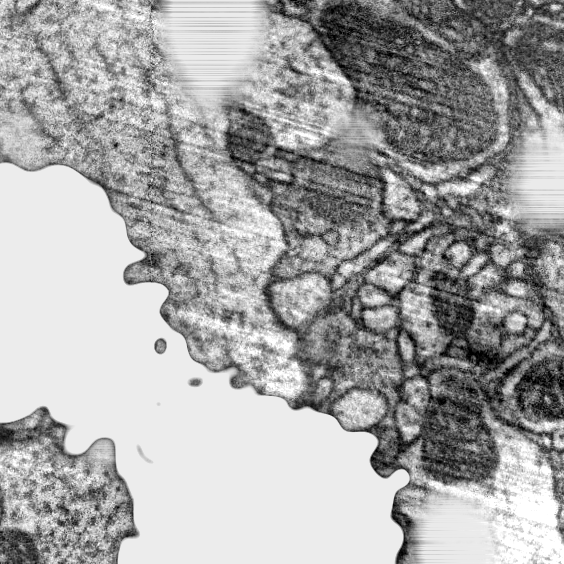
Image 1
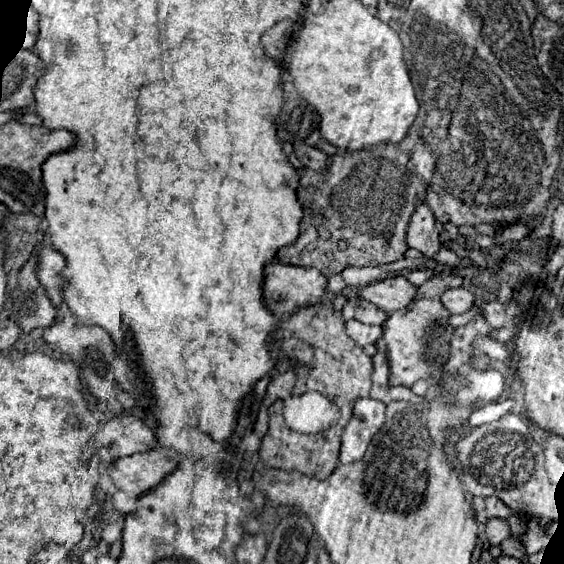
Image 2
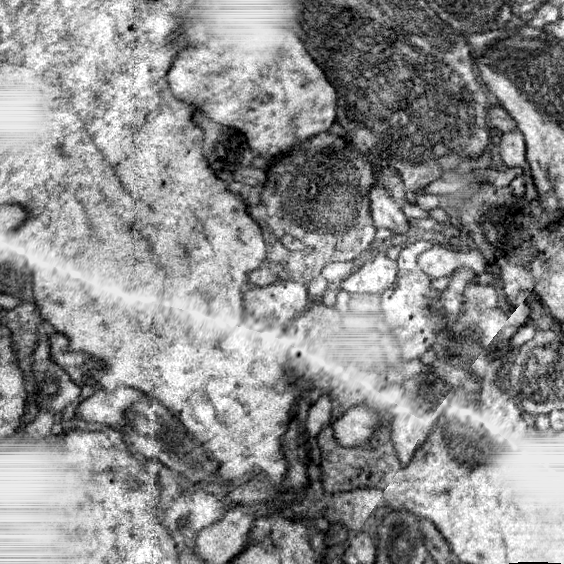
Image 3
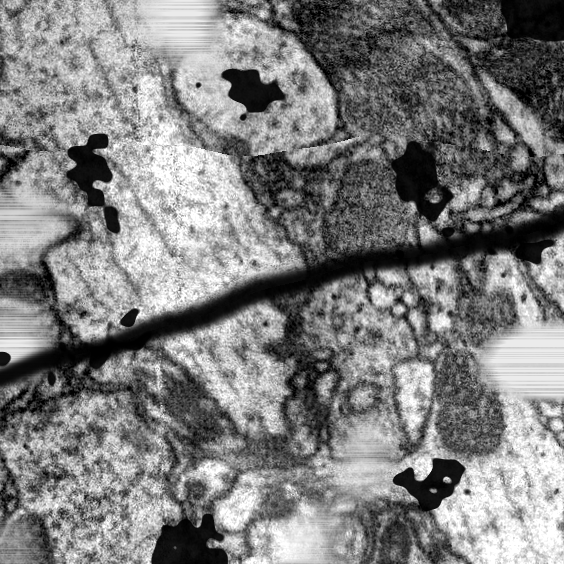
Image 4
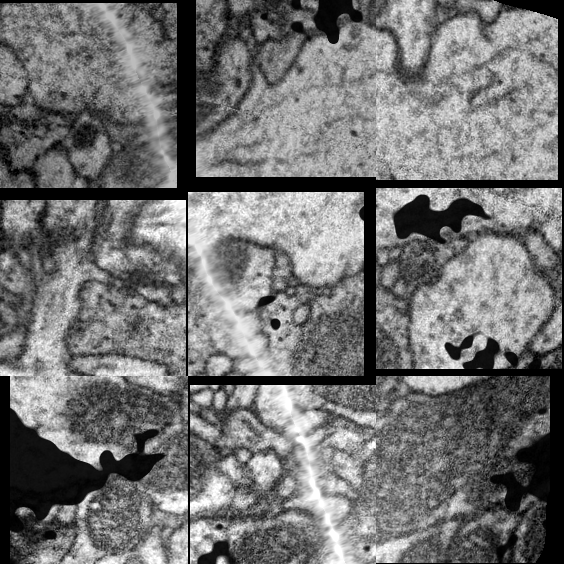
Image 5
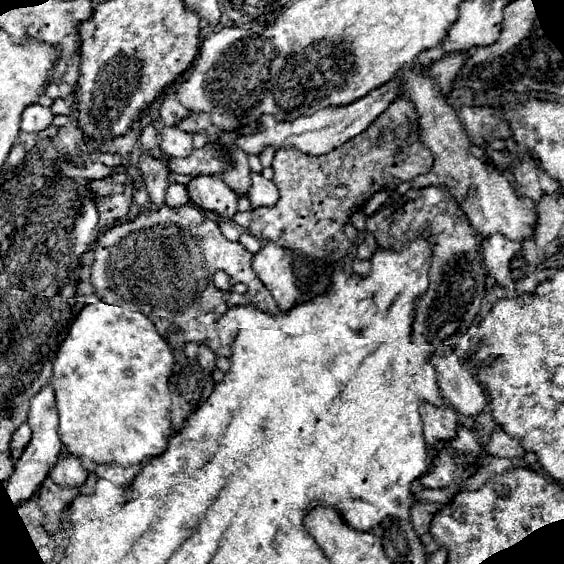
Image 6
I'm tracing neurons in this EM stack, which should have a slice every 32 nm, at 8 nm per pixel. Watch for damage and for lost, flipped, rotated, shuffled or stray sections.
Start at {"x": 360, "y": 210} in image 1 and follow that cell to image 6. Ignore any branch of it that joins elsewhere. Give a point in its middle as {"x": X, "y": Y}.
{"x": 157, "y": 268}

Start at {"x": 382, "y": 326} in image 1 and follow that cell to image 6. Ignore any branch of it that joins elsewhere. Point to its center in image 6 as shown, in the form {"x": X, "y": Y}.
{"x": 263, "y": 192}

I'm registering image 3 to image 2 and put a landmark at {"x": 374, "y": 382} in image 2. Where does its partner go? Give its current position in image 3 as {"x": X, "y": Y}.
{"x": 388, "y": 368}

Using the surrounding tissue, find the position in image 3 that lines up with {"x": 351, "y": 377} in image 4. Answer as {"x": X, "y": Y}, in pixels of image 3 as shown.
{"x": 342, "y": 406}

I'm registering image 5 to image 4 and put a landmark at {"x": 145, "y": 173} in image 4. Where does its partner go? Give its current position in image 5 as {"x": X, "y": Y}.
{"x": 443, "y": 149}

